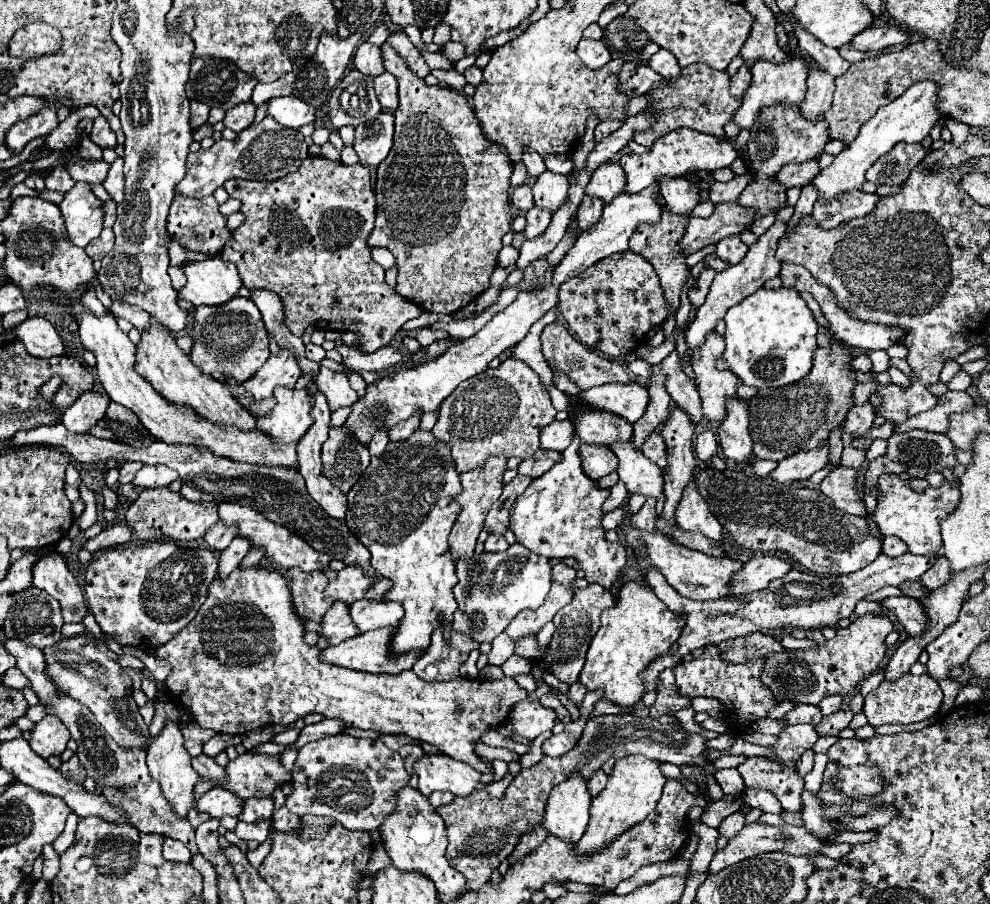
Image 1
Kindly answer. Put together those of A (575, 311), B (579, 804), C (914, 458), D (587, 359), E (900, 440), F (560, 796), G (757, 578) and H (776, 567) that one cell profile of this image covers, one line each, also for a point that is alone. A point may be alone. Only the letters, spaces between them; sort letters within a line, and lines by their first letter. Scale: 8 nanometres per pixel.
A
B F
C E
D
G H

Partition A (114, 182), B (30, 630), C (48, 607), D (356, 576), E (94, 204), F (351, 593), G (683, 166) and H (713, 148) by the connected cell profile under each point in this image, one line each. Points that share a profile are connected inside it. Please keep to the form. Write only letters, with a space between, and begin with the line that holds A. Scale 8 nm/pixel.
A
B C
D F
E
G H

